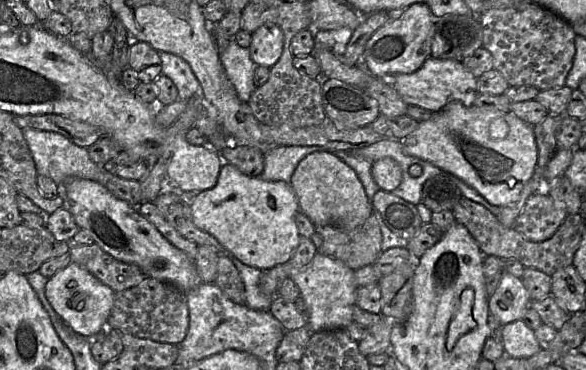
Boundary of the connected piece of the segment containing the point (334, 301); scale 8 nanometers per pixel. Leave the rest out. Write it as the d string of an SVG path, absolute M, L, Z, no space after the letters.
M317 252L311 262L291 278L299 287L301 297L308 308L307 326L313 333L345 329L353 322L353 308L359 287L355 281L354 270L343 261Z

